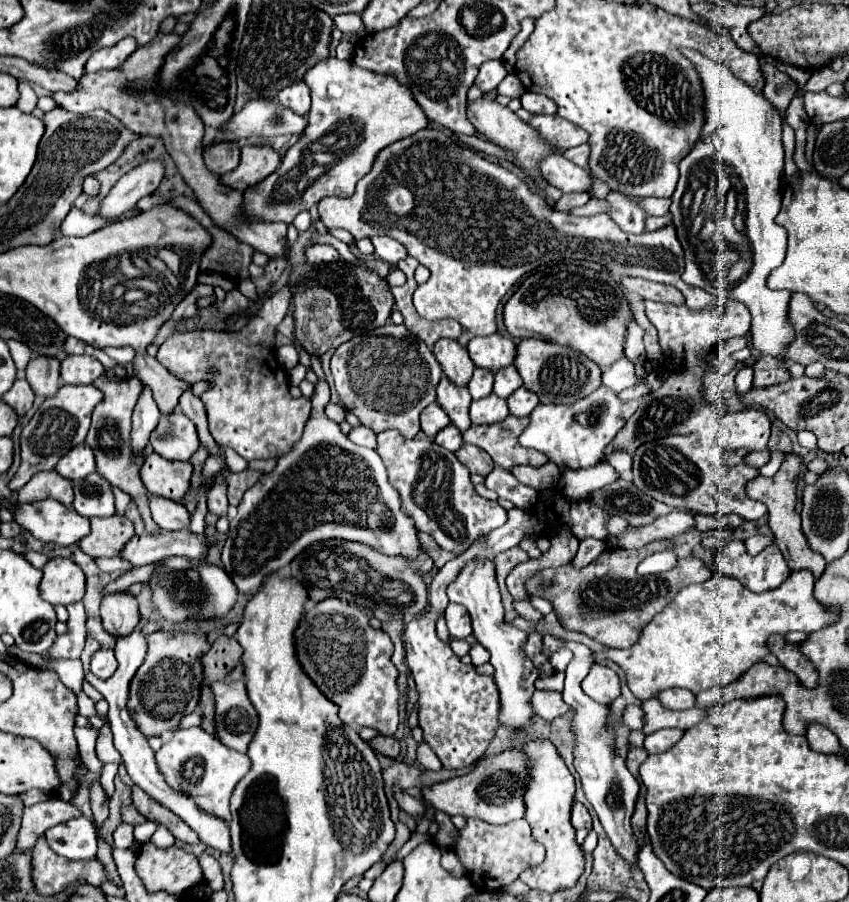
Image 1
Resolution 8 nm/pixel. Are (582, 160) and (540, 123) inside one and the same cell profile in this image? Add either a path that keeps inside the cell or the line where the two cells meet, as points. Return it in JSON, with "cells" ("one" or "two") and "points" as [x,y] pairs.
{"cells":"two","points":[[562,152],[568,150],[569,148],[574,148],[580,146],[581,144],[588,143]]}

